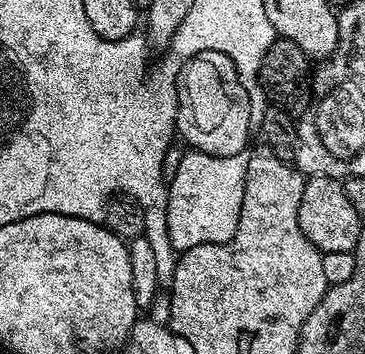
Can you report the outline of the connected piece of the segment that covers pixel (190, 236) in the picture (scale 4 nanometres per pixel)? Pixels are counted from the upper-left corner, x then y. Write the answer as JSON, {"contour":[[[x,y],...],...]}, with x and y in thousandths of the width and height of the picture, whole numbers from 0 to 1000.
{"contour":[[[534,421],[501,429],[460,520],[460,579],[447,599],[460,638],[460,675],[482,715],[532,703],[542,692],[625,686],[652,650],[663,602],[663,545],[679,486],[677,424],[630,444],[597,444]]]}

